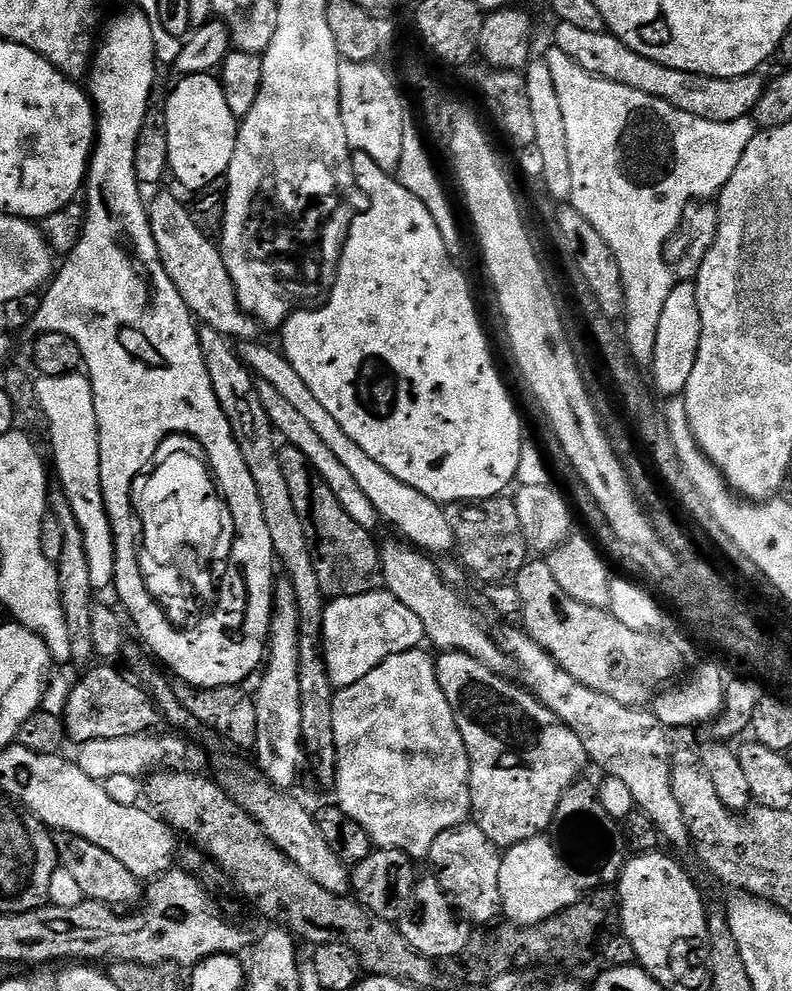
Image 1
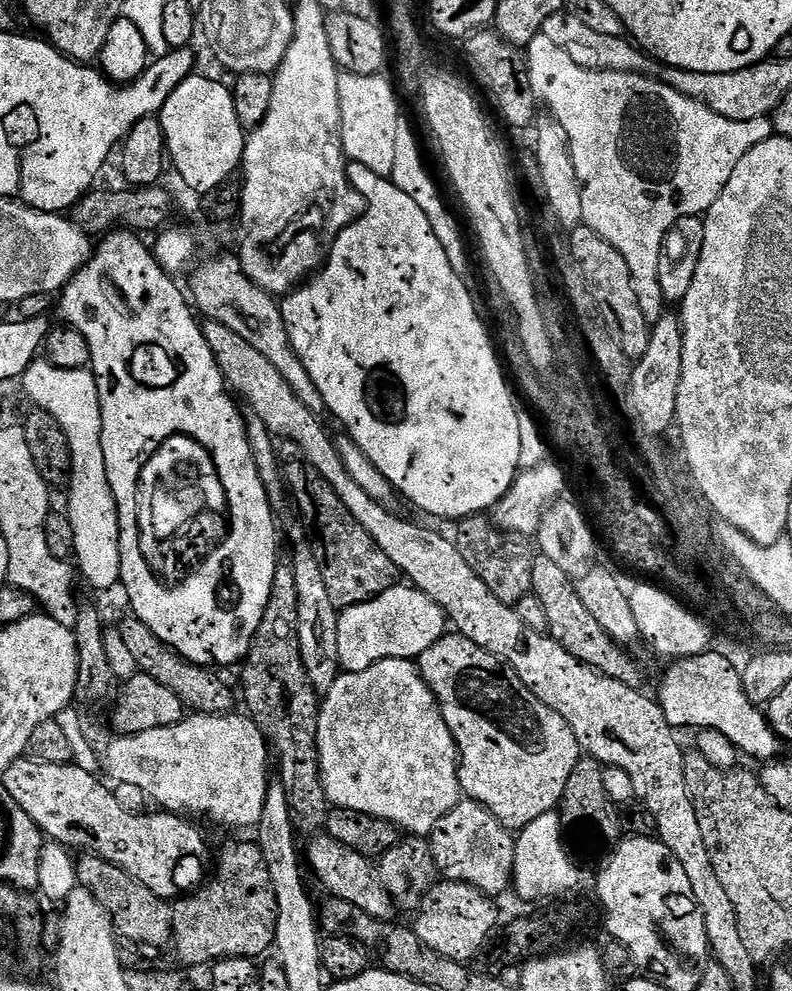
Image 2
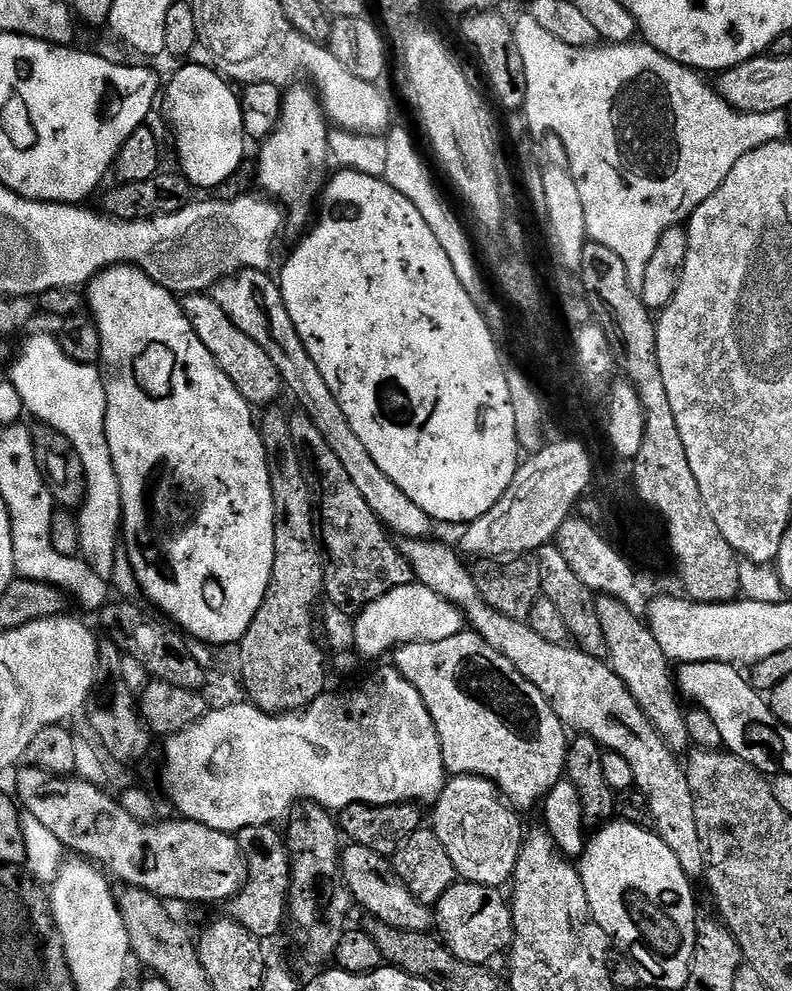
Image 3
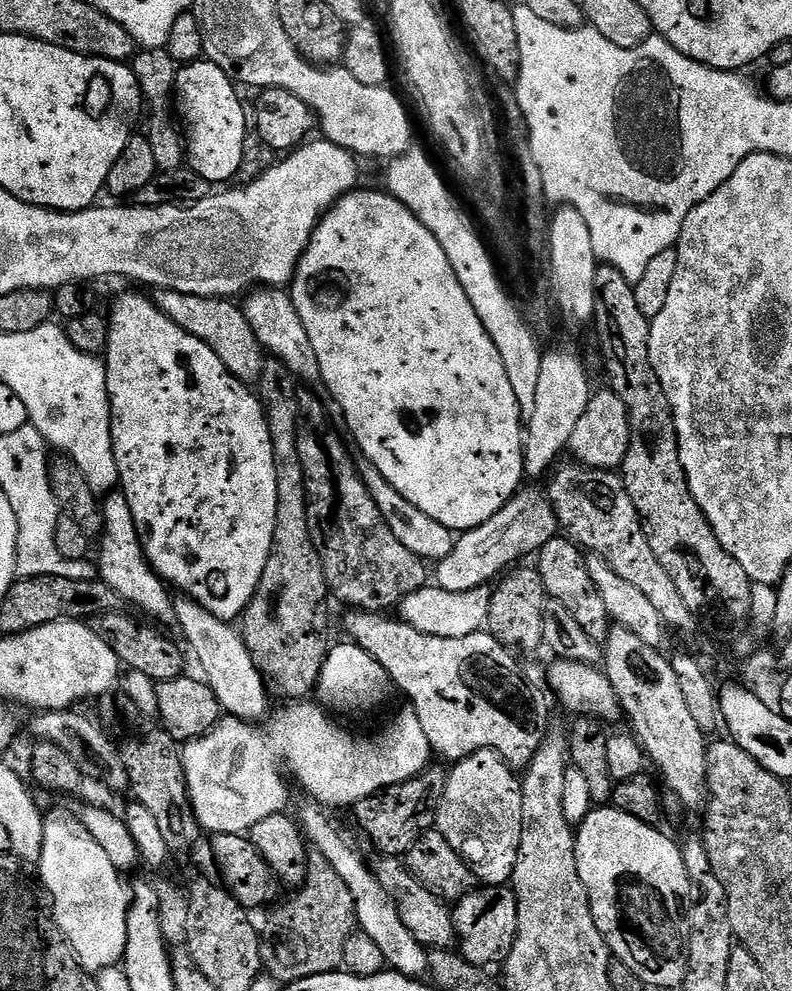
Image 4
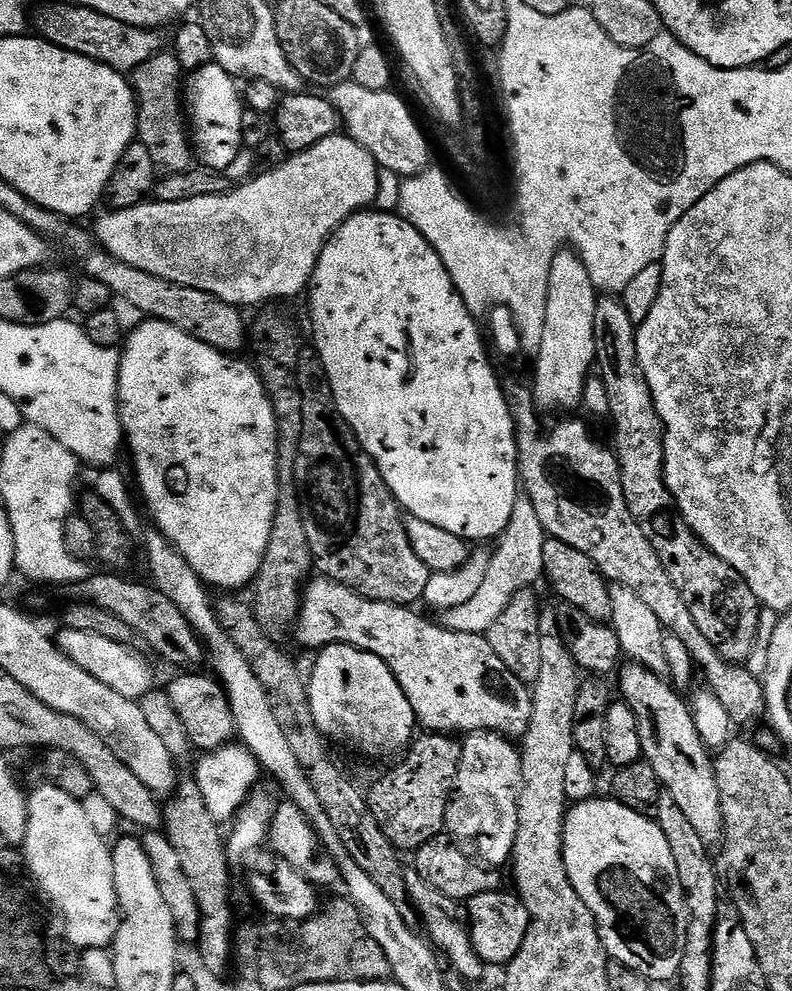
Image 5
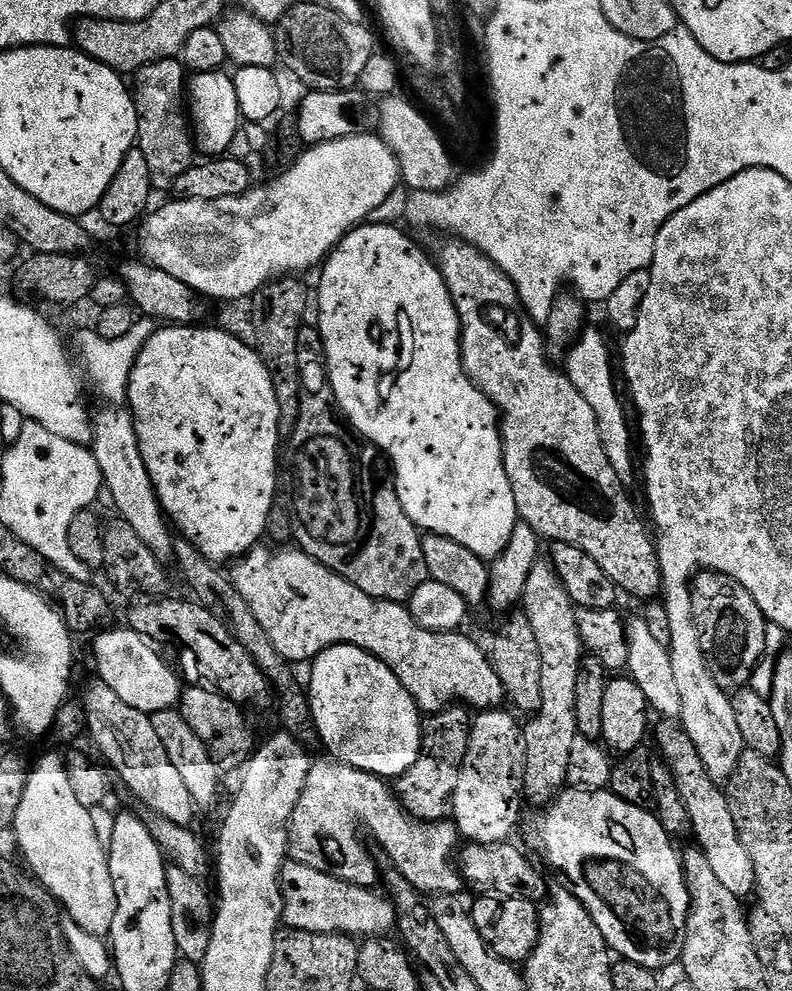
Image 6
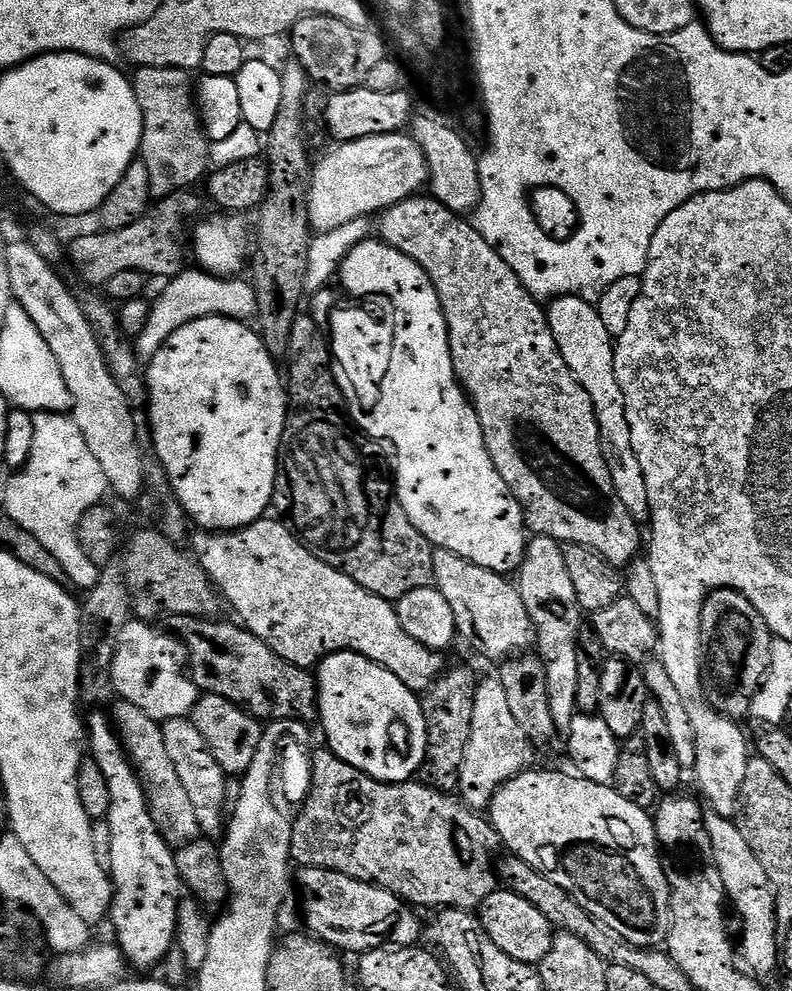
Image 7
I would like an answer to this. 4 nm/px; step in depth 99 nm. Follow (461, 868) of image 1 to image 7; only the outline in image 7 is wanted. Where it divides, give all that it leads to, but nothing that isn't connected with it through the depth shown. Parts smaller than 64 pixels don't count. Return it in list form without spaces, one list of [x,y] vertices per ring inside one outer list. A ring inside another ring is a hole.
[[[498,678],[481,679],[474,694],[474,722],[470,742],[466,746],[466,758],[462,758],[460,767],[460,799],[469,808],[487,809],[497,790],[529,767],[528,748],[530,749],[528,735],[514,719],[514,713],[506,699],[506,690],[502,690],[502,682]]]

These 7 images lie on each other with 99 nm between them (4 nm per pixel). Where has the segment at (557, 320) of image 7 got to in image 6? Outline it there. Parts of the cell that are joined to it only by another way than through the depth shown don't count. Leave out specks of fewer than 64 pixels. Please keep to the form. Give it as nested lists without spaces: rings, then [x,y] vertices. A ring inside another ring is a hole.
[[[585,327],[576,336],[574,343],[567,349],[568,368],[566,375],[569,382],[586,398],[590,410],[594,410],[594,418],[598,418],[599,437],[602,438],[602,450],[606,450],[606,458],[610,458],[610,466],[614,466],[614,474],[626,486],[632,486],[638,480],[638,460],[632,457],[632,440],[634,444],[634,428],[628,425],[628,416],[624,413],[624,404],[620,401],[620,392],[616,389],[616,376],[612,373],[612,352],[608,349],[608,340],[596,328]]]

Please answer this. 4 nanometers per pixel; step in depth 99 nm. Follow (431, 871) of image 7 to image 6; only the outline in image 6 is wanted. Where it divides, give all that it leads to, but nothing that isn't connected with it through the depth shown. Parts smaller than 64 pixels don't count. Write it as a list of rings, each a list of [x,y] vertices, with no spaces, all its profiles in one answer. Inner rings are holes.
[[[336,758],[317,759],[304,783],[302,794],[294,806],[292,820],[288,823],[288,856],[302,866],[310,866],[314,870],[322,870],[322,874],[330,874],[342,882],[350,882],[359,888],[375,889],[376,864],[372,861],[370,853],[364,849],[360,841],[360,827],[365,824],[372,831],[372,836],[384,847],[386,855],[392,859],[392,864],[410,886],[416,888],[421,894],[439,894],[450,896],[461,891],[462,881],[454,857],[458,852],[458,845],[462,837],[460,829],[451,819],[442,820],[413,820],[404,811],[400,801],[396,799],[395,791],[388,788],[383,779],[372,776],[369,772],[363,772],[352,768],[349,764],[341,764]]]

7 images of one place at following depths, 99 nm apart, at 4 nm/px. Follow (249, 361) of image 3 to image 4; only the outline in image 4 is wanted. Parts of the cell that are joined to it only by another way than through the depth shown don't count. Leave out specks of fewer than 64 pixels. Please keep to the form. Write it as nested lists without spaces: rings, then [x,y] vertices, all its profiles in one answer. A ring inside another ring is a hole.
[[[165,288],[155,289],[154,299],[162,314],[166,314],[174,323],[182,326],[182,330],[186,330],[194,338],[206,342],[206,346],[210,346],[210,350],[214,350],[214,354],[222,358],[226,370],[230,370],[234,378],[249,386],[259,381],[266,353],[254,330],[250,330],[250,322],[246,322],[243,307],[239,303],[228,298],[171,292]]]

